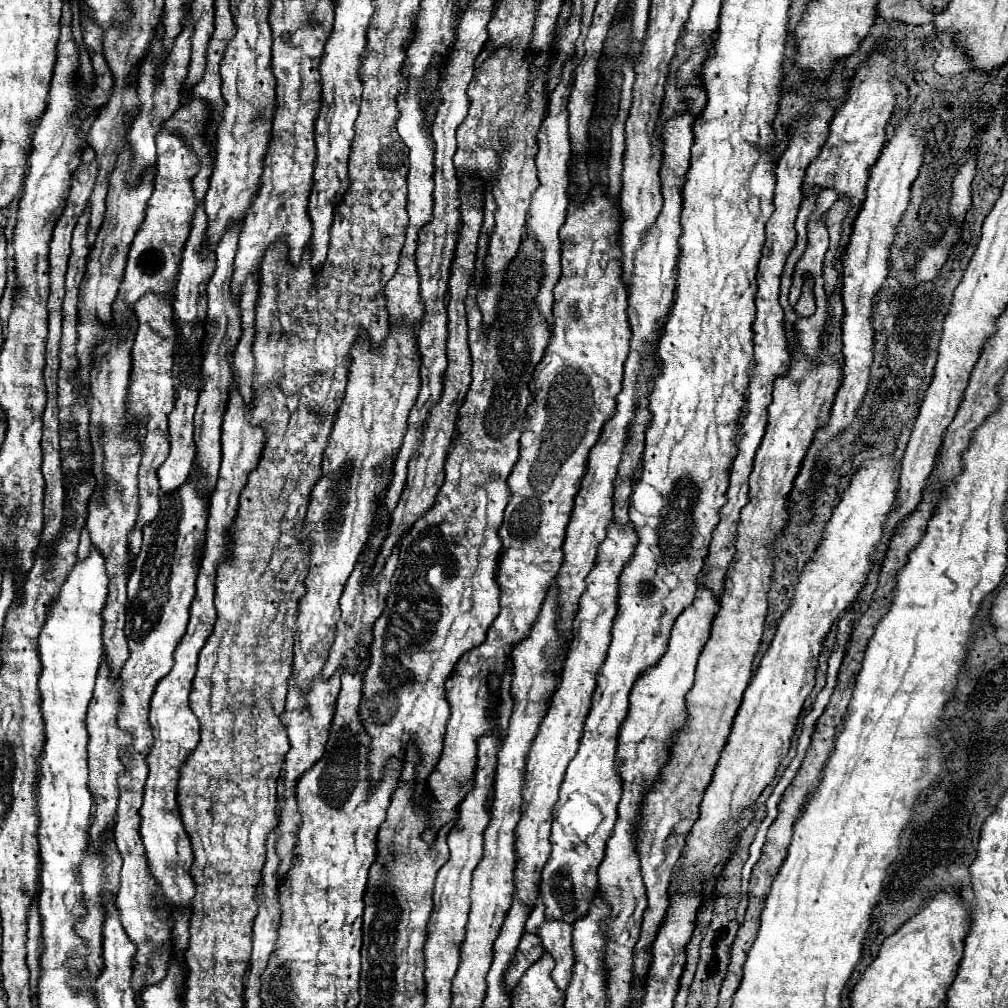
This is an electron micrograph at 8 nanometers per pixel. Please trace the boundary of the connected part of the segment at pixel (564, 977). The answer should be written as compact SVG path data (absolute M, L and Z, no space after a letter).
M546 919L538 927L538 935L542 939L542 945L548 953L554 955L556 967L552 971L552 977L560 989L568 987L572 965L574 965L574 953L572 953L572 925L566 921Z

